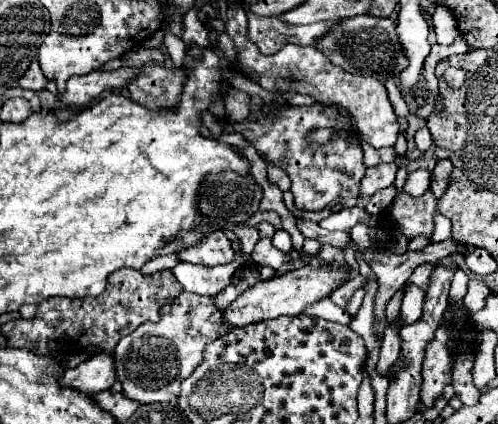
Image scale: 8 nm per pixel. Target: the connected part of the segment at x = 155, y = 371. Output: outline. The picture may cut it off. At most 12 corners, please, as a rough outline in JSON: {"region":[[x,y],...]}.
{"region":[[181,291],[115,347],[123,393],[177,403],[209,341],[233,329]]}

